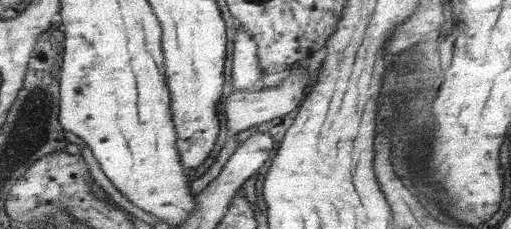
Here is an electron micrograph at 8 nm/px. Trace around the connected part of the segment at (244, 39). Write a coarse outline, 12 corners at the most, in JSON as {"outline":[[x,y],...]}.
{"outline":[[238,23],[231,69],[233,87],[263,88],[258,42]]}

